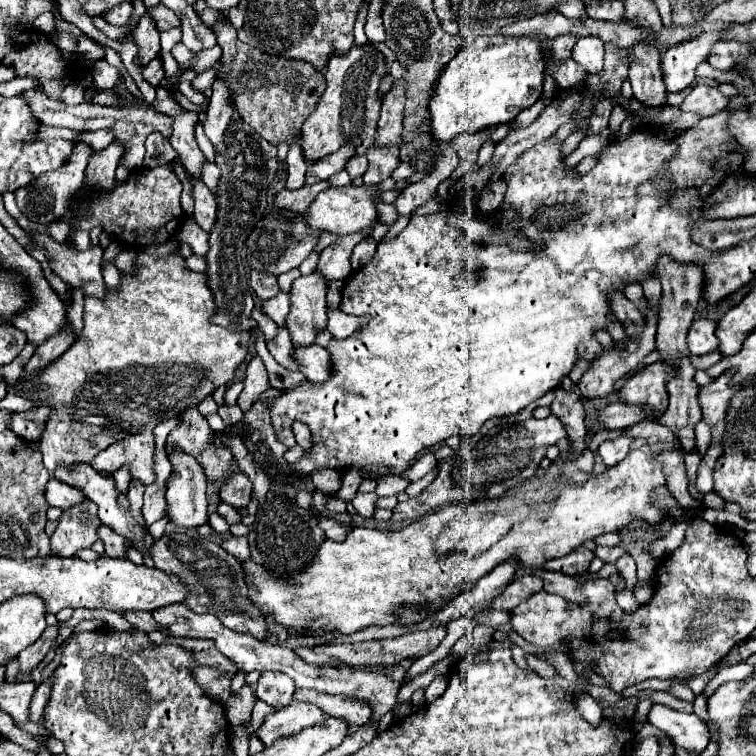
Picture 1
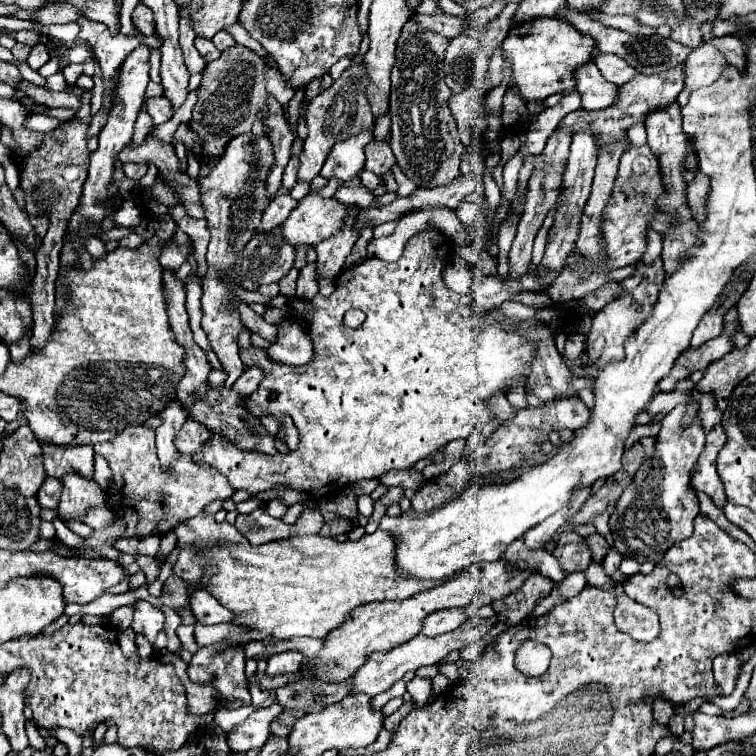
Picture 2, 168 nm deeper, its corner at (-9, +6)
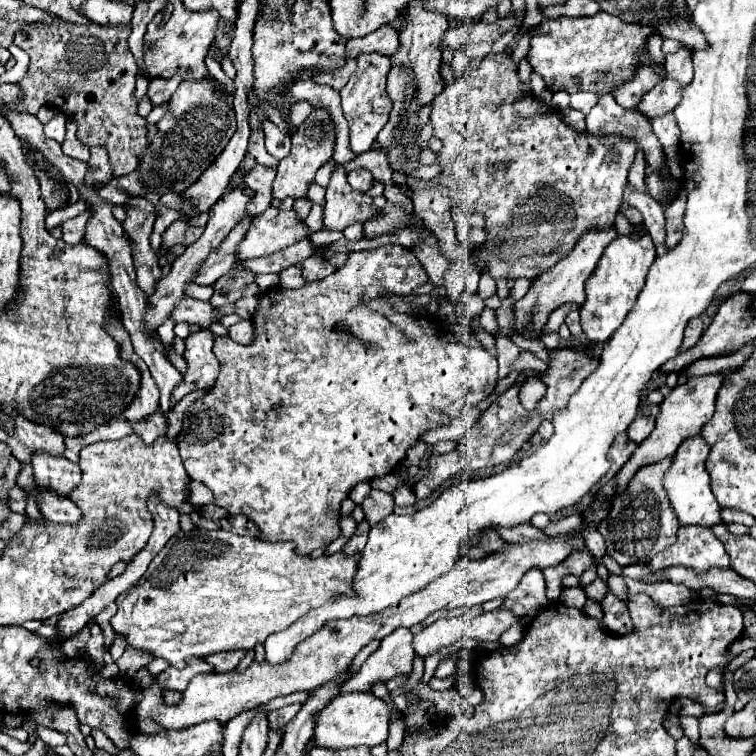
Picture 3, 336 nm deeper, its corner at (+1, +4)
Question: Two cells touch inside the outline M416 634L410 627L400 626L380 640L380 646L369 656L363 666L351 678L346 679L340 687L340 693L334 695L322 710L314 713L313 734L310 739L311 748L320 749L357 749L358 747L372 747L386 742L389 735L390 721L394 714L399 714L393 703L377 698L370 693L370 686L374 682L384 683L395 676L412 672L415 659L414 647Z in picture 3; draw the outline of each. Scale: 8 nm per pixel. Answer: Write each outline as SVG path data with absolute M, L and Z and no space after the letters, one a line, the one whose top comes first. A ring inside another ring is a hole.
M400 626L380 640L380 646L369 656L363 666L351 678L346 679L340 692L370 692L374 682L384 683L395 676L412 672L415 659L414 647L416 634L410 627Z
M340 692L314 713L311 748L320 749L357 749L372 747L386 742L389 735L390 721L394 714L399 714L393 703L377 698L370 692Z

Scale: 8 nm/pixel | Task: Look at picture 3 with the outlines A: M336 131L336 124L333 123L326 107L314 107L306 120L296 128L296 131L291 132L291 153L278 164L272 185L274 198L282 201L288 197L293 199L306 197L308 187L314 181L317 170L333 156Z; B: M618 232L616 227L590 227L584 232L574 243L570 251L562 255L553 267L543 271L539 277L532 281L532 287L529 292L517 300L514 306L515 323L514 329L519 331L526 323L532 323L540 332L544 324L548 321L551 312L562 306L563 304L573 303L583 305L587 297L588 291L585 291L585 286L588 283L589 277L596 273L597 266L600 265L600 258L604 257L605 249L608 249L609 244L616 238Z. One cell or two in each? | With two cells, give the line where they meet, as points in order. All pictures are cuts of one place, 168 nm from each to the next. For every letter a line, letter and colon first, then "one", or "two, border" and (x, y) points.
A: one
B: one

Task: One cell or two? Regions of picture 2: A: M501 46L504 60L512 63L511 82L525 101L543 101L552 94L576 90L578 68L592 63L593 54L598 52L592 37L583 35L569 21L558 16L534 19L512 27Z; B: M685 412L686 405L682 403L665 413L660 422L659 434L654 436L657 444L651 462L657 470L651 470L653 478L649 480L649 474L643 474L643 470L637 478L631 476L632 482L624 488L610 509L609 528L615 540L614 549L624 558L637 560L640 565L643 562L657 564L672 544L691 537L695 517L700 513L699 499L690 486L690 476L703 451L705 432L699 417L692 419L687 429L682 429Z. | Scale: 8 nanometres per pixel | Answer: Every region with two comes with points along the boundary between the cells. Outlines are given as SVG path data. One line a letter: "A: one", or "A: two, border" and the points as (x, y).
A: one
B: one

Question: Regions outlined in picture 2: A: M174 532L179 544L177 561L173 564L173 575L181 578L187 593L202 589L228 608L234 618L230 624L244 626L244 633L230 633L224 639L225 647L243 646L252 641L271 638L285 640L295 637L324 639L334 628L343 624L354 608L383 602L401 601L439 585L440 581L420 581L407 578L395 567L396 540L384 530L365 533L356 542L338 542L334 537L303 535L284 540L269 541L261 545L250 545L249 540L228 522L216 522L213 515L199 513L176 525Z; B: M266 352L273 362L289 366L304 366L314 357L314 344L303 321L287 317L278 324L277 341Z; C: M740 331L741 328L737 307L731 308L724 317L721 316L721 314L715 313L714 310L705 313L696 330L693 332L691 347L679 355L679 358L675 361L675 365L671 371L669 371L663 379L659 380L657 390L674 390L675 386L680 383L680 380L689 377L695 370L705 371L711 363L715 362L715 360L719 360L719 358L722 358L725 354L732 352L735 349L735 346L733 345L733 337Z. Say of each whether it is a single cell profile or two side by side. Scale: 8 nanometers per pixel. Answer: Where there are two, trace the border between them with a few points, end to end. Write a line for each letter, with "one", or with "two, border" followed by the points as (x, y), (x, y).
A: one
B: one
C: two, border (724, 317), (720, 334), (696, 347), (691, 347)

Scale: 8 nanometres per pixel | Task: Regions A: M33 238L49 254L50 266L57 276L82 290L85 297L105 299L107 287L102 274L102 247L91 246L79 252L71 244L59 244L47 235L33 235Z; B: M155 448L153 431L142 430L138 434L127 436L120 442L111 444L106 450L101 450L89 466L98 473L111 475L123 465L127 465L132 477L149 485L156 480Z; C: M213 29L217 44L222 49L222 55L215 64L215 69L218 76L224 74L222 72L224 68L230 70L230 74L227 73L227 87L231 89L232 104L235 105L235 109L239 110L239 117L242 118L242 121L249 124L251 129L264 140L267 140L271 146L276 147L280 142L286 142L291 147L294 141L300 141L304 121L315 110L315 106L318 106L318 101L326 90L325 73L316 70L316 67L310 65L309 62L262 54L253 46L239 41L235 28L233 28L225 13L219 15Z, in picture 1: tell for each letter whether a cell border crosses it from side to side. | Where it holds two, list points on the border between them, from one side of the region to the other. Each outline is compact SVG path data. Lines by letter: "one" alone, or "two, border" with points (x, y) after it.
A: one
B: one
C: one

